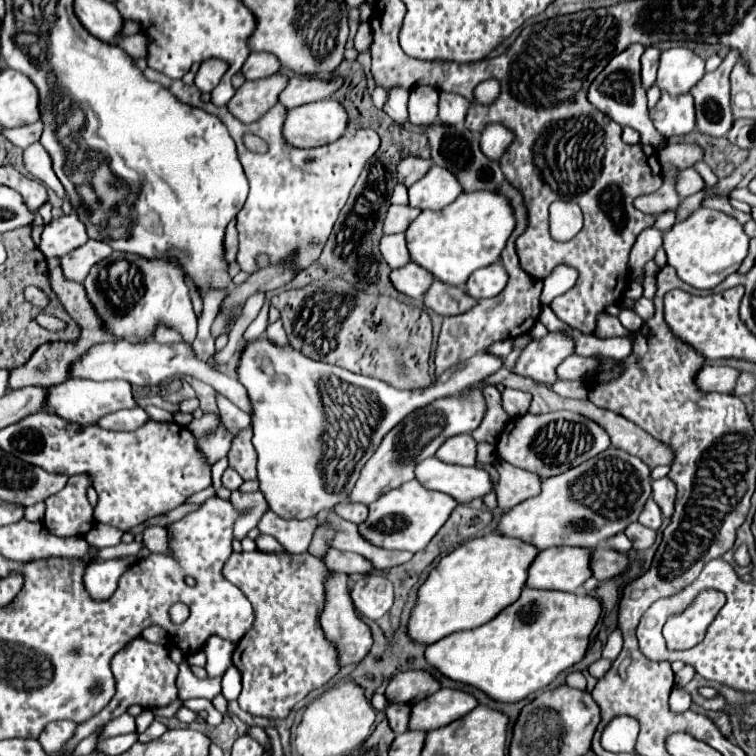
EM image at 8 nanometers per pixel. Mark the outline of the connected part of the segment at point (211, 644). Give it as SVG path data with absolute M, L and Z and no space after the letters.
M210 637L204 643L204 653L206 653L206 675L208 679L222 677L226 669L232 665L232 651L234 645L230 641L222 641L222 637Z

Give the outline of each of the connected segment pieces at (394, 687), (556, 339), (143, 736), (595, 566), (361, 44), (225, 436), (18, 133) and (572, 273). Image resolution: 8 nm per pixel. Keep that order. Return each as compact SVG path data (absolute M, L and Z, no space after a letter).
M402 671L392 677L386 697L390 703L416 703L424 697L436 693L440 689L440 681L432 677L428 671Z
M554 331L542 339L534 339L524 349L512 371L524 377L532 377L538 383L552 385L558 379L556 367L572 353L574 353L572 335L568 331Z
M154 721L154 723L144 731L144 733L140 733L140 735L138 735L138 741L148 743L148 741L152 741L152 739L158 739L164 731L166 731L166 725L162 725L160 721Z
M598 547L592 553L592 571L598 581L608 581L612 577L618 577L620 573L626 573L630 567L630 559L626 553L618 553L610 547Z
M360 23L358 33L354 37L354 47L356 51L368 51L372 45L372 27L370 23Z
M222 421L214 431L210 431L210 433L196 439L196 445L198 445L200 453L208 459L210 465L214 465L216 461L220 461L222 457L228 455L230 443L232 443L232 433L224 427Z
M38 121L38 123L34 123L34 125L24 127L24 129L20 129L20 127L18 127L18 129L6 129L2 135L8 137L14 145L26 149L26 147L30 147L32 143L36 143L36 141L40 139L42 129L44 129L44 123Z
M556 265L552 269L552 273L544 279L544 289L542 289L542 305L550 305L550 301L562 293L566 293L568 289L574 287L578 279L578 271L570 265Z

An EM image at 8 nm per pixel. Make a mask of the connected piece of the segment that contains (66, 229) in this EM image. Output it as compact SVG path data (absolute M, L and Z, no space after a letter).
M77 214L63 215L44 225L40 235L40 251L46 257L60 257L88 241L86 228Z

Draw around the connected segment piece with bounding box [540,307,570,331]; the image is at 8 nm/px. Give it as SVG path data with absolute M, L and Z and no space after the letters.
M544 307L544 309L542 309L542 313L540 313L540 321L546 325L546 329L548 329L548 331L562 329L562 327L564 327L564 329L570 329L566 323L560 323L560 321L558 321L558 317L554 315L554 311L552 311L552 309L548 309L548 307Z

